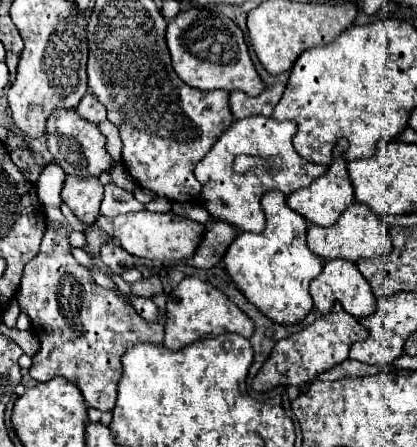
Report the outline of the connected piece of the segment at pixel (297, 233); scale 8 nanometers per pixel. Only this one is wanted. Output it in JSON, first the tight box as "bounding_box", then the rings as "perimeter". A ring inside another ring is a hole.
{"bounding_box":[224,192,322,324],"perimeter":[[[266,192],[262,196],[262,208],[266,212],[266,228],[260,234],[238,234],[224,256],[224,266],[232,282],[252,304],[256,304],[256,308],[260,308],[260,312],[282,324],[296,324],[312,310],[308,284],[320,274],[322,258],[308,250],[308,224],[298,212],[288,208],[282,192]]]}

